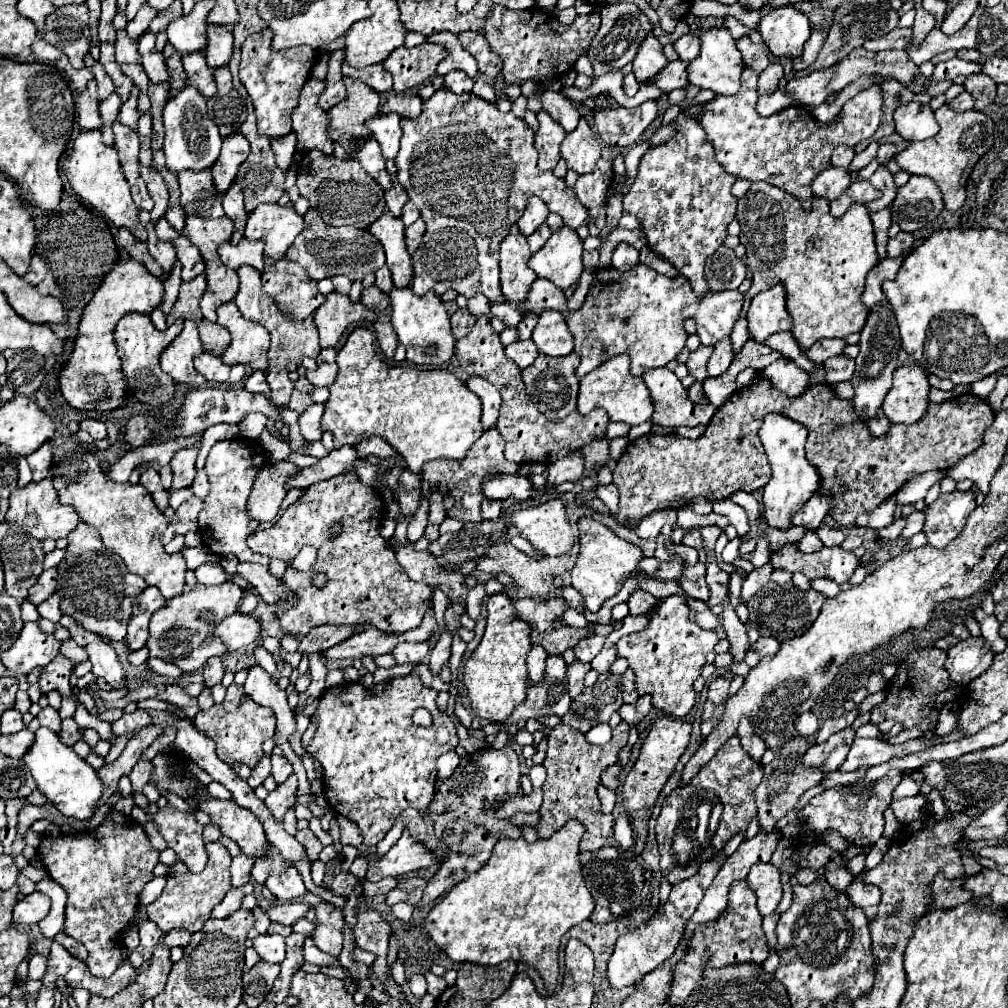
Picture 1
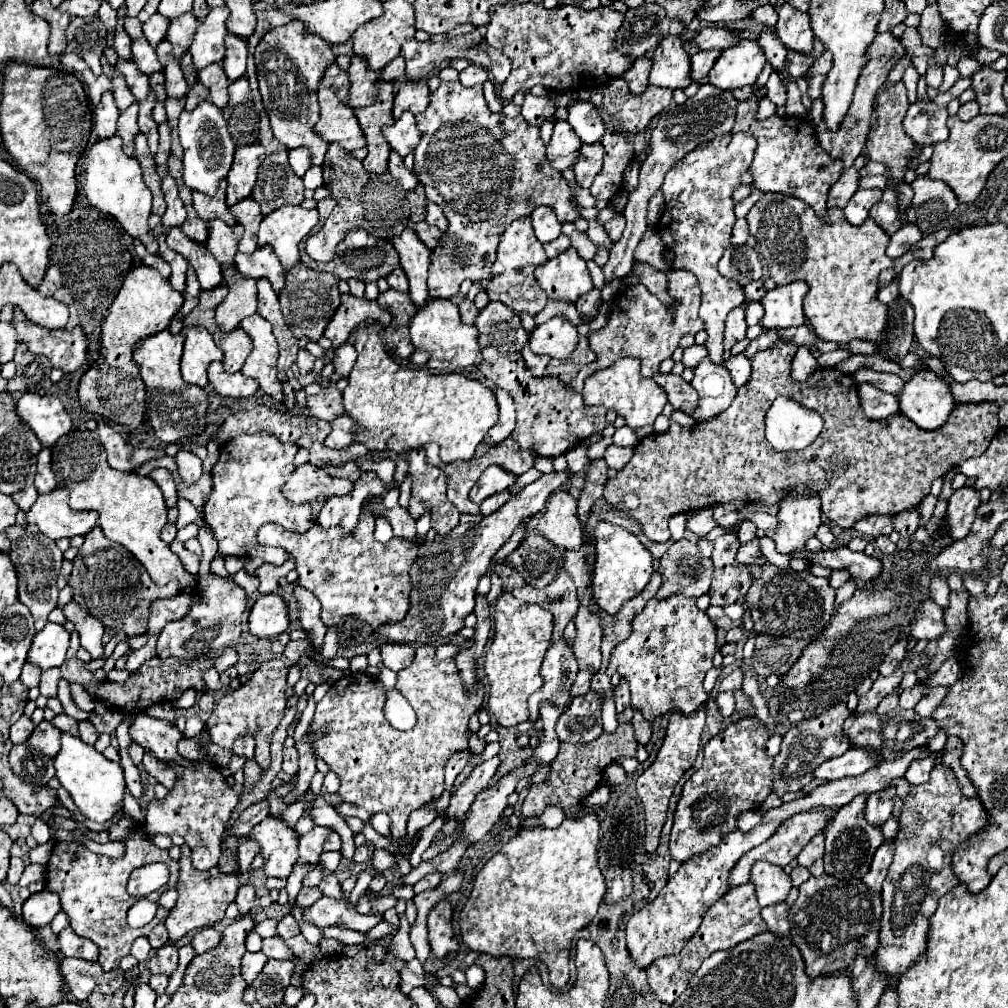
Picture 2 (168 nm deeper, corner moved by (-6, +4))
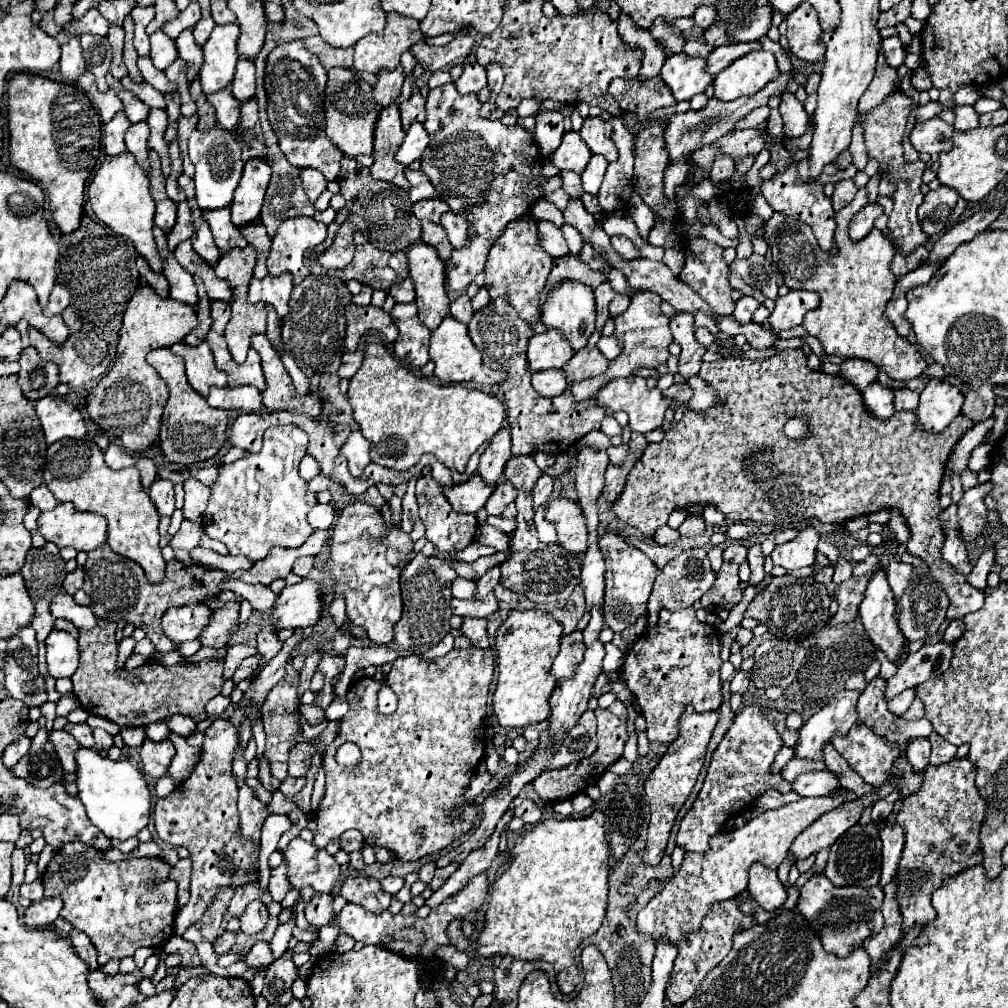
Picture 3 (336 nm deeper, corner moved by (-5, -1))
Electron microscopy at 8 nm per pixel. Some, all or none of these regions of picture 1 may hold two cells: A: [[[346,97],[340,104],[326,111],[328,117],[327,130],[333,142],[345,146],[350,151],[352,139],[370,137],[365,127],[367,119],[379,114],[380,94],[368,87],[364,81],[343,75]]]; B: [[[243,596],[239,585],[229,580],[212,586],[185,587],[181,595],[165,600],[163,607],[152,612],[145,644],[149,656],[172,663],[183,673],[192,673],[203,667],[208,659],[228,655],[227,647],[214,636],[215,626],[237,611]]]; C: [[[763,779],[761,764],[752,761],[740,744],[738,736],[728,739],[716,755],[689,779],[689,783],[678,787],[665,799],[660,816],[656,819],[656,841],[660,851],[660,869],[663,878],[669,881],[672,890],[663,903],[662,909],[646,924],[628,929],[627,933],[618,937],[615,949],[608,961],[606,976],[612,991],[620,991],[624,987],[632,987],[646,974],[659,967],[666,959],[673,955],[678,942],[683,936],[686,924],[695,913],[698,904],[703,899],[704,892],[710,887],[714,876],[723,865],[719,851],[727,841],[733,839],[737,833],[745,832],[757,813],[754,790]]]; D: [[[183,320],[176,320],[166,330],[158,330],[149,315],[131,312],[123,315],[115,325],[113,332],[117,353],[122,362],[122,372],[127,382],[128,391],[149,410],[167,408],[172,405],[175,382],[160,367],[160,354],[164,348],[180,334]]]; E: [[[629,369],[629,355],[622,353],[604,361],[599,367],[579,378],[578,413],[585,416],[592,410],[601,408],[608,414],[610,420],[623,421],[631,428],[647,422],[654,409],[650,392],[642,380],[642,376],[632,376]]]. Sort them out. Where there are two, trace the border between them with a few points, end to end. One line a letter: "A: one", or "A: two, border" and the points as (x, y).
A: one
B: one
C: two, border (718, 856), (715, 855), (710, 860), (706, 860), (694, 874), (683, 878), (673, 886)
D: one
E: one

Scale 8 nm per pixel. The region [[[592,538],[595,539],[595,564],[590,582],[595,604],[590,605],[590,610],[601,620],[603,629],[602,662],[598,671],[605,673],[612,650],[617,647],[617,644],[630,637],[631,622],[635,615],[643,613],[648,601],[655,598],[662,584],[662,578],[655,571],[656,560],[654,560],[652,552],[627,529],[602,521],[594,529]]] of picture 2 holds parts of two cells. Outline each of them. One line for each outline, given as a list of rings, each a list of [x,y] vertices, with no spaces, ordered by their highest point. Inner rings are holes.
[[[610,522],[598,523],[592,538],[595,539],[595,564],[593,576],[590,577],[593,600],[599,609],[610,615],[617,615],[622,605],[636,597],[648,585],[656,570],[656,560],[636,535]]]
[[[655,571],[648,585],[644,587],[641,593],[638,593],[636,597],[627,601],[625,605],[622,605],[617,615],[610,615],[606,611],[599,609],[597,604],[591,604],[590,610],[599,616],[601,620],[601,627],[603,629],[603,638],[601,644],[601,667],[598,670],[601,673],[605,673],[612,656],[612,650],[617,647],[617,644],[630,637],[631,622],[635,615],[643,613],[646,604],[650,599],[655,598],[658,589],[662,584],[662,578],[658,572]]]

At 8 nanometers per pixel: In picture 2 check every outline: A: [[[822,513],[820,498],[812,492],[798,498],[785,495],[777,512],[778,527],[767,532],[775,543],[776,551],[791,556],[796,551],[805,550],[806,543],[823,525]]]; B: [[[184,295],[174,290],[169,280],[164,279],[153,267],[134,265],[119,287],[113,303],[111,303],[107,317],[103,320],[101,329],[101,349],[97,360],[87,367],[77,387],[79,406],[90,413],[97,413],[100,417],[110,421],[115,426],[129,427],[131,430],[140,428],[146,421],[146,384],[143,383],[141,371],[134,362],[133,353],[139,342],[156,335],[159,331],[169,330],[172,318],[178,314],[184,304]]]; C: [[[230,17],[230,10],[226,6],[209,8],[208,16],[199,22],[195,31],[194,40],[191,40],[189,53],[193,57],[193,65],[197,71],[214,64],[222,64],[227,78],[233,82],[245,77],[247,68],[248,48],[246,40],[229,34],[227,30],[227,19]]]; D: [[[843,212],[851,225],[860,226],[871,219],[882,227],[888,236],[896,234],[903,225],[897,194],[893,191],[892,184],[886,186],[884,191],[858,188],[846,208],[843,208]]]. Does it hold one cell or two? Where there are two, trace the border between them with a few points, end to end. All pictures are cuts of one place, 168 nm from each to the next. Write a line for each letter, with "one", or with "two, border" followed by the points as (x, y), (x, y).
A: one
B: one
C: two, border (228, 33), (224, 38), (225, 56), (221, 63)
D: two, border (883, 191), (879, 201), (870, 208), (868, 214), (870, 218)

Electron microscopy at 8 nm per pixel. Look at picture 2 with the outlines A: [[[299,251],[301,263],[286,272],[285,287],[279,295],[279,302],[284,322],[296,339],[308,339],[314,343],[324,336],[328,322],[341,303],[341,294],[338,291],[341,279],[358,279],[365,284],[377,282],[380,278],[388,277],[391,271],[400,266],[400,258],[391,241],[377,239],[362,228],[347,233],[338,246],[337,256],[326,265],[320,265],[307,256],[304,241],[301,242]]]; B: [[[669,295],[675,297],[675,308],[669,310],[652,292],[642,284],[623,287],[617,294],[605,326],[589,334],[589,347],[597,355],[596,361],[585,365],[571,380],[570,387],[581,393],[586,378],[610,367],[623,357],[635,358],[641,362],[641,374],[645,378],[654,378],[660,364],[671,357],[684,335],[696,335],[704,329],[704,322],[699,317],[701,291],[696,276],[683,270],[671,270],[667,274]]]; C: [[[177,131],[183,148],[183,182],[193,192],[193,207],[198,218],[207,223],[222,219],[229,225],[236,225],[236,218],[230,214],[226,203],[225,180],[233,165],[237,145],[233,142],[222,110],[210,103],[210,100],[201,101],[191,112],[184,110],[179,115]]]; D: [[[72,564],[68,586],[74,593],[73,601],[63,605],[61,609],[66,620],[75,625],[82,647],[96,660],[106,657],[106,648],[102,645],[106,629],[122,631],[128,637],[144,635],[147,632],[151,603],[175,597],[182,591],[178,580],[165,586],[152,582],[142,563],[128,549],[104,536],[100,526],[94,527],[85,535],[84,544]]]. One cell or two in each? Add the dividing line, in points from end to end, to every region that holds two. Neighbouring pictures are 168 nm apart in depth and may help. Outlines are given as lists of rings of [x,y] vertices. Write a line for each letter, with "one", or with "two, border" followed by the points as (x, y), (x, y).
A: two, border (301, 263), (314, 270), (329, 271), (340, 279)
B: one
C: two, border (224, 180), (212, 195), (204, 194), (197, 190), (193, 192)
D: two, border (73, 601), (83, 606), (97, 618), (105, 629)

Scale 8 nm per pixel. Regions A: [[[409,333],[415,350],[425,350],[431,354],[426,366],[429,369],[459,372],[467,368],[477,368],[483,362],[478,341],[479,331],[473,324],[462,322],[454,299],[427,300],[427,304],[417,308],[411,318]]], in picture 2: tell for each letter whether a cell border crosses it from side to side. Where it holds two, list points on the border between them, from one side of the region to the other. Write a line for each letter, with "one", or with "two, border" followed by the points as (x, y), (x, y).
A: one

